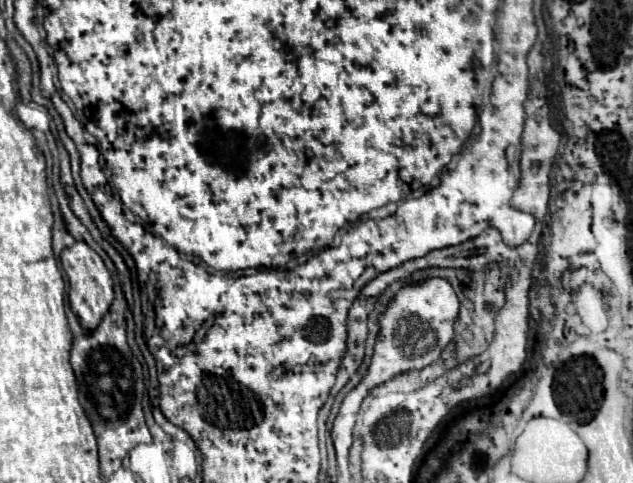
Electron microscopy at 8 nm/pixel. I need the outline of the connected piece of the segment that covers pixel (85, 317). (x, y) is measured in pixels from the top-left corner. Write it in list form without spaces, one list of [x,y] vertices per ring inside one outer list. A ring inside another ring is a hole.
[[[74,242],[74,246],[66,248],[60,256],[60,262],[62,262],[64,272],[68,274],[68,282],[70,282],[70,292],[68,292],[70,308],[78,316],[78,322],[82,328],[94,330],[100,324],[102,316],[110,310],[110,304],[114,300],[112,274],[104,266],[102,258],[86,242]]]

